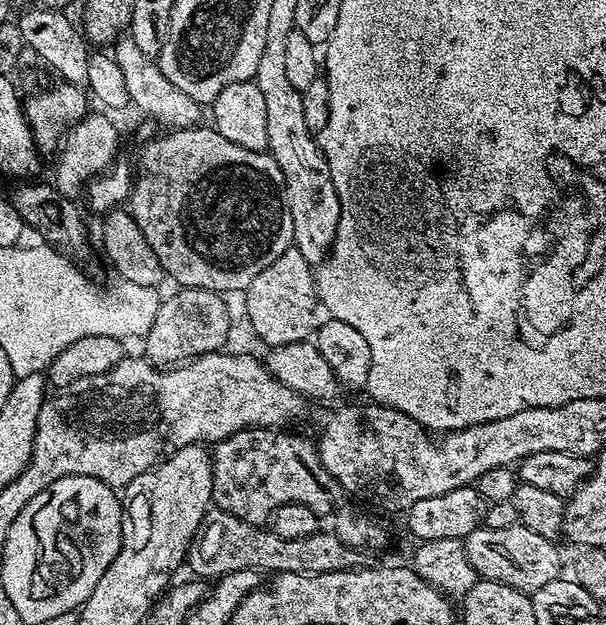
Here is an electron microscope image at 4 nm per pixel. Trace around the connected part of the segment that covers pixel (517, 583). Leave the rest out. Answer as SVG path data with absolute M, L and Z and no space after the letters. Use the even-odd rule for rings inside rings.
M520 522L505 526L505 530L493 530L480 526L463 540L469 562L473 562L476 577L501 582L528 594L549 586L549 582L560 579L563 560L559 557L556 541L541 538L541 534L529 530Z

